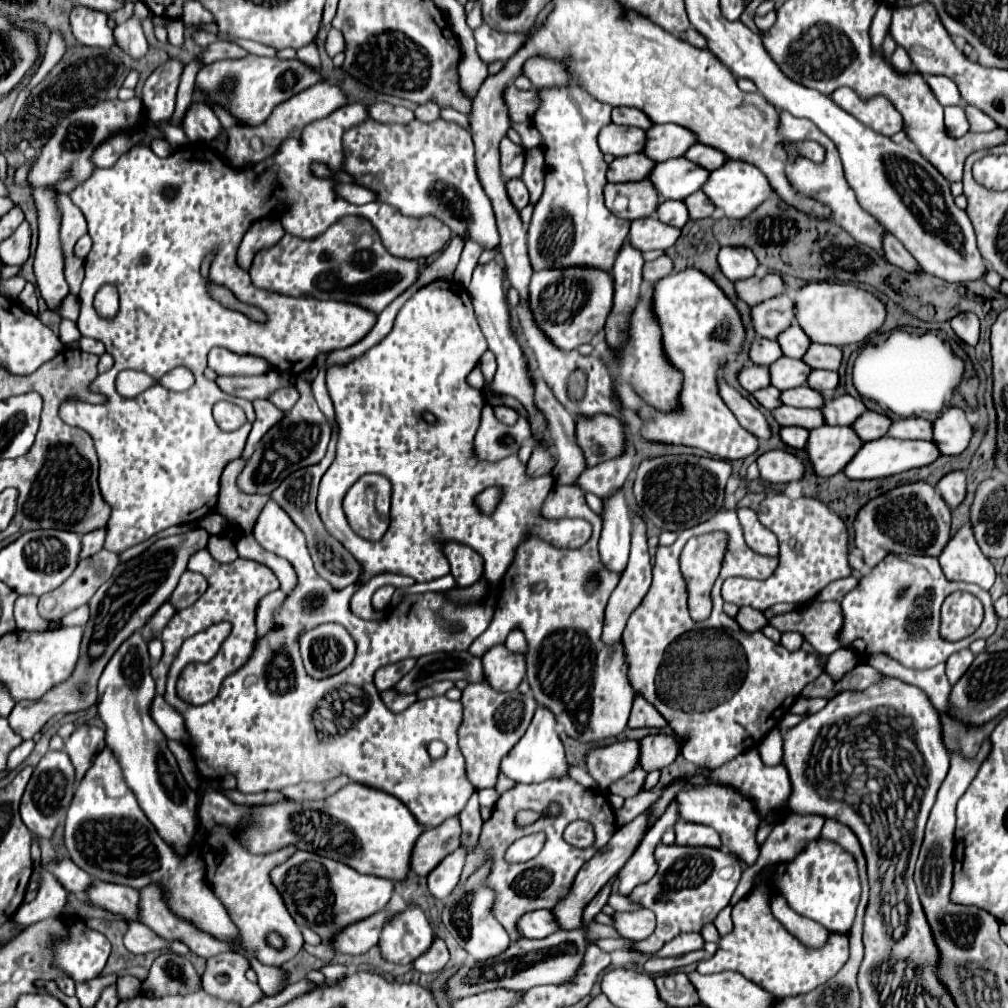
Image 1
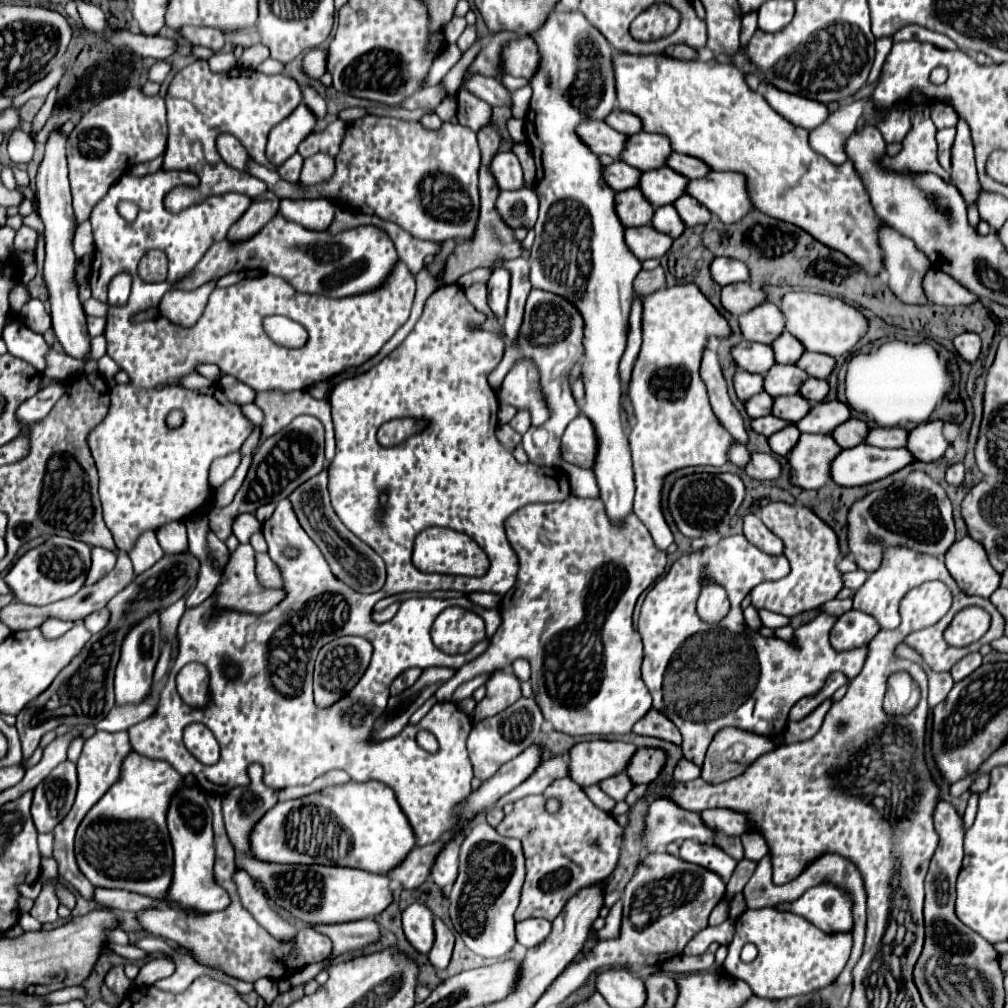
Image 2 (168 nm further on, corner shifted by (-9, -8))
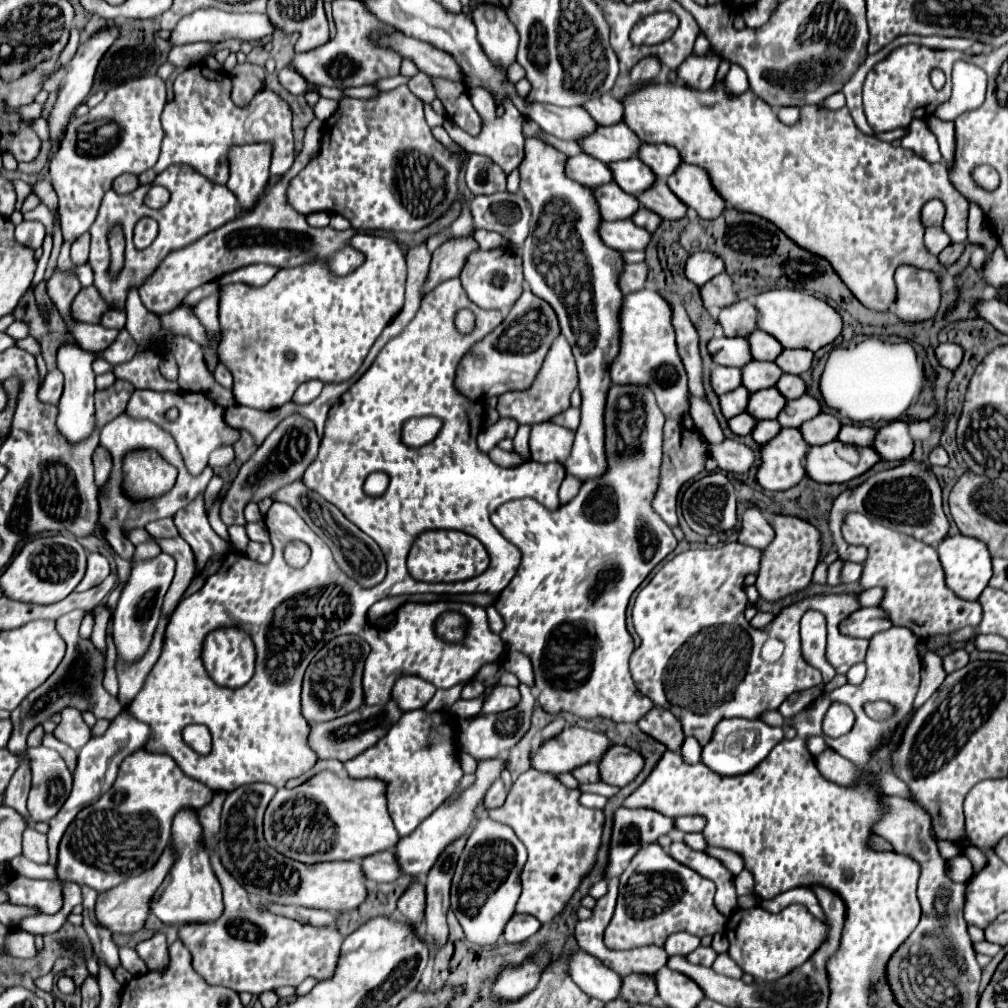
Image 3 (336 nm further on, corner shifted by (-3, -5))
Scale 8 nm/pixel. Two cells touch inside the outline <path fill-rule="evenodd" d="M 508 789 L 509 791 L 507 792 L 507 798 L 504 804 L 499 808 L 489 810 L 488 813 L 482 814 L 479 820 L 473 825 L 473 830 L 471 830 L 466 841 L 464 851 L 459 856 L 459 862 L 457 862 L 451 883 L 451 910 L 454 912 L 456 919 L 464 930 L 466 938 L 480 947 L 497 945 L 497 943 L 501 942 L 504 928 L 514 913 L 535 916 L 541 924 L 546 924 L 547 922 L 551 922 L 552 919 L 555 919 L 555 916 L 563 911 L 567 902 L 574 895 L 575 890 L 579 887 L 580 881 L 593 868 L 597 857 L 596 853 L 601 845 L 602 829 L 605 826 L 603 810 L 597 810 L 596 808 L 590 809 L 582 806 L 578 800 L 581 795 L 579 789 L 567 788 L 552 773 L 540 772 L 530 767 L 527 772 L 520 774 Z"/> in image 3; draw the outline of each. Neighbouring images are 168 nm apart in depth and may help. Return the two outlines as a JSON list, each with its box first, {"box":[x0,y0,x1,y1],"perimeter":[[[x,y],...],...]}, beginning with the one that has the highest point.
[{"box":[487,767,605,924],"perimeter":[[[532,767],[520,774],[508,789],[504,804],[487,814],[492,820],[510,826],[527,848],[527,861],[521,872],[522,890],[515,913],[535,916],[541,924],[546,924],[563,911],[580,881],[593,868],[605,816],[603,810],[580,804],[579,789],[567,788],[552,773]]]},{"box":[451,814,527,947],"perimeter":[[[482,814],[473,825],[464,851],[459,856],[451,883],[451,910],[466,938],[480,947],[497,945],[504,928],[515,913],[522,890],[521,872],[527,861],[527,848],[507,824]]]}]

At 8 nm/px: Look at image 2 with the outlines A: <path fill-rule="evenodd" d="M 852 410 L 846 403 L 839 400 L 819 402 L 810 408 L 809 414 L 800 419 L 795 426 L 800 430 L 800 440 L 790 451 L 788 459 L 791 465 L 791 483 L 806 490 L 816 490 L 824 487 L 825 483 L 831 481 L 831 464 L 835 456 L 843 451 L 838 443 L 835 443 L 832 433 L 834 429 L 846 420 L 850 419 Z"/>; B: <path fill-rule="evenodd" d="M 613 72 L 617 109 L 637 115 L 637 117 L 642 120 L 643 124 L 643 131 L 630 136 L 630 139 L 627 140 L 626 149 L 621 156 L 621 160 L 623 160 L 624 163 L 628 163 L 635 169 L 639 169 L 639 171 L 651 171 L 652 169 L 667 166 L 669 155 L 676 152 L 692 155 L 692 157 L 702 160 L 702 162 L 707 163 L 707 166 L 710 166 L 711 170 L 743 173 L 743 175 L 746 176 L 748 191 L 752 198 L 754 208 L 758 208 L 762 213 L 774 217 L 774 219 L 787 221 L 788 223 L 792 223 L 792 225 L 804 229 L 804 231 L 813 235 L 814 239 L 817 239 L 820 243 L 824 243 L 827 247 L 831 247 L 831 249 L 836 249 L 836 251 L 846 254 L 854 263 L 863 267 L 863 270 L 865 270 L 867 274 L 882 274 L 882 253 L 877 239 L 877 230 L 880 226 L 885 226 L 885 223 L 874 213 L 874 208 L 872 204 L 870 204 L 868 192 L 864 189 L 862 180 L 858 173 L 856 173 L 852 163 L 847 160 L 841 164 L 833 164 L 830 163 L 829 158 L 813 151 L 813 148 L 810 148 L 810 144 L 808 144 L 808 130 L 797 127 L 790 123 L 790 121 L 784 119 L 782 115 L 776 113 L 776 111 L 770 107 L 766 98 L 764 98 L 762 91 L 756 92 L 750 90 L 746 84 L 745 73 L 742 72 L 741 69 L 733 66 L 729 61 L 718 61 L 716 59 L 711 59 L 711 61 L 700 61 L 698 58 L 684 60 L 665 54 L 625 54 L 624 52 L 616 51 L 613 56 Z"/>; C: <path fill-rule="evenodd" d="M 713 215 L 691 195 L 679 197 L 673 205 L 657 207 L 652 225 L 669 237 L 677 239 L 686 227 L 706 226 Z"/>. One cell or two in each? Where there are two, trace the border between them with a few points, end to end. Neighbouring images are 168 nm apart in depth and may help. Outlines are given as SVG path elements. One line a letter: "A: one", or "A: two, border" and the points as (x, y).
A: two, border (801, 433), (809, 432), (830, 435)
B: two, border (643, 131), (663, 133), (669, 139), (673, 151)
C: two, border (674, 204), (674, 209), (687, 226)

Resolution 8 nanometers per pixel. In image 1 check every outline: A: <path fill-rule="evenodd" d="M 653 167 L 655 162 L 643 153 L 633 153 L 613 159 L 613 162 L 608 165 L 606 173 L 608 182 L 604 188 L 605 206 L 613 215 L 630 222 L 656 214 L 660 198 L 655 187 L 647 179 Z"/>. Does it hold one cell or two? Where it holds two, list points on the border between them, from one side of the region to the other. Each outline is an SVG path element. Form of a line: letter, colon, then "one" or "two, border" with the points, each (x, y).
A: two, border (646, 179), (627, 182), (608, 182)

